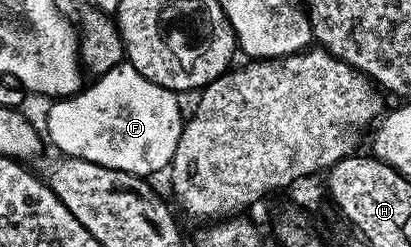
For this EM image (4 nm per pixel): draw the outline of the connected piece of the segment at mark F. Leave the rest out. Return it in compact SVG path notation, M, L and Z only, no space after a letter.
M125 60L99 75L93 82L95 83L92 86L87 85L75 95L55 99L48 104L50 106L44 122L46 130L43 124L47 141L51 141L65 157L88 160L89 163L100 164L101 167L112 168L113 171L128 171L132 175L145 178L152 177L152 174L160 170L165 171L174 159L180 132L185 126L179 100L181 97L162 85L152 84Z

